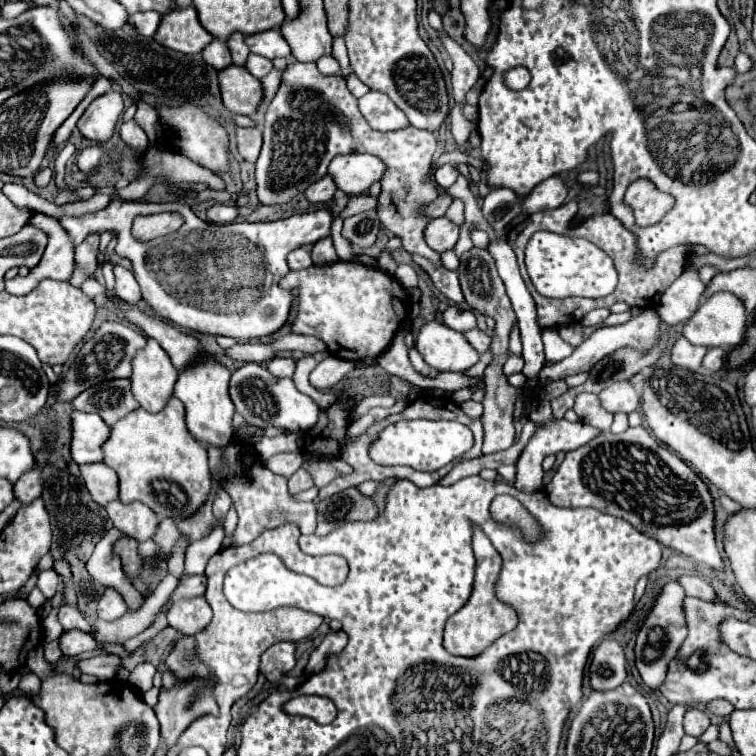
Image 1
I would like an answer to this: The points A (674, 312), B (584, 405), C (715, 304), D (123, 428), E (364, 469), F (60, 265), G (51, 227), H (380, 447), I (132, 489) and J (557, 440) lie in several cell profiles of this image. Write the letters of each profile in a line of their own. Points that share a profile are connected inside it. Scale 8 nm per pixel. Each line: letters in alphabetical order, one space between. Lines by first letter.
A
B
C
D I
E
F G
H
J

